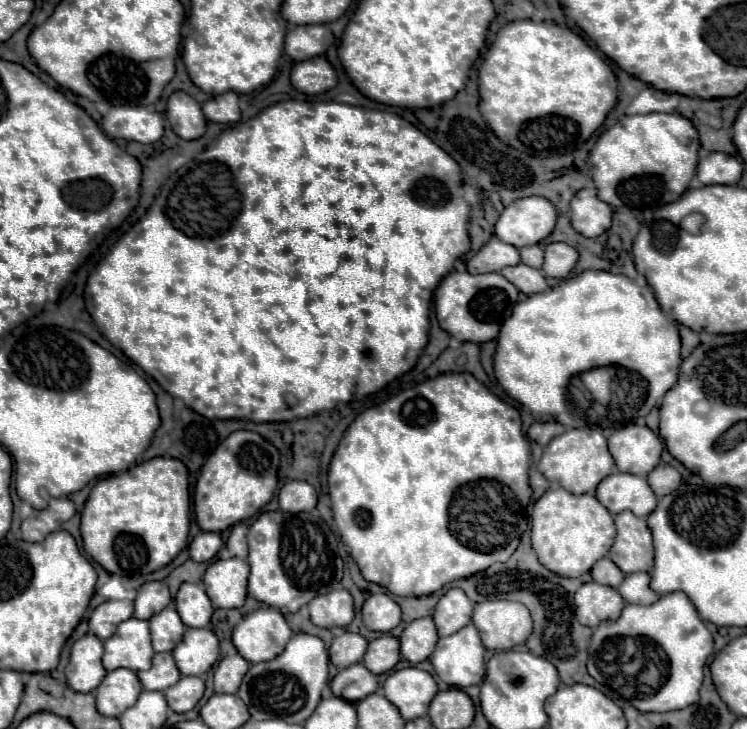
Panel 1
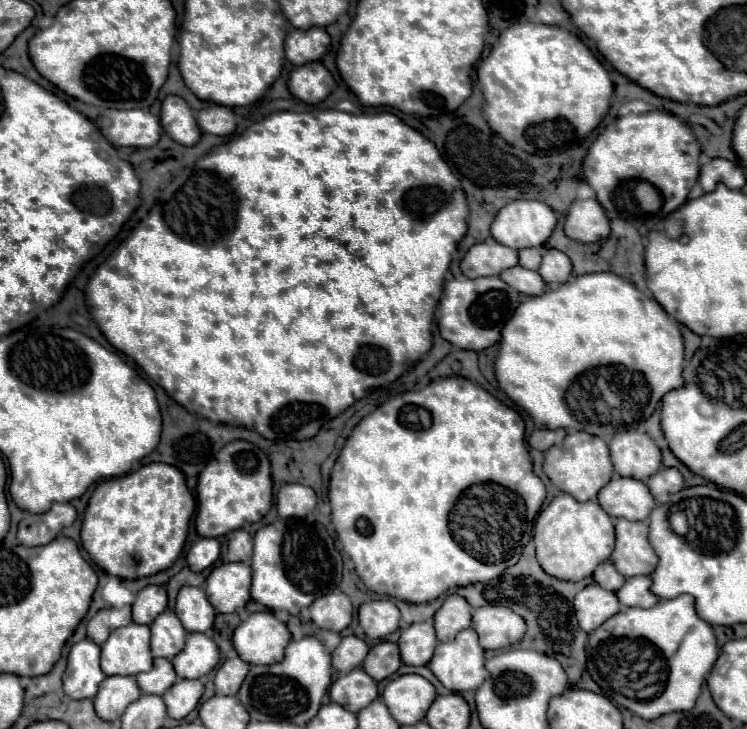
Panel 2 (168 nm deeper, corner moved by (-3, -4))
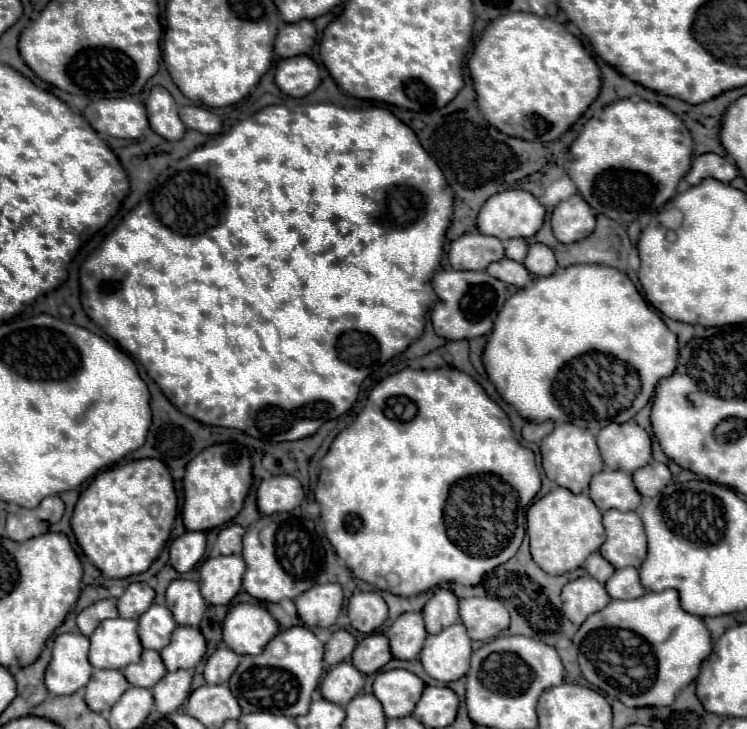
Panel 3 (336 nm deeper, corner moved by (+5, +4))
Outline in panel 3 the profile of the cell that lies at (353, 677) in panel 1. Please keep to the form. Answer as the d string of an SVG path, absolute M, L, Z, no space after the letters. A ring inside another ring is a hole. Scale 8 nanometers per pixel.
M340 662L324 676L320 692L328 702L346 706L364 688L364 674L358 672L350 662Z

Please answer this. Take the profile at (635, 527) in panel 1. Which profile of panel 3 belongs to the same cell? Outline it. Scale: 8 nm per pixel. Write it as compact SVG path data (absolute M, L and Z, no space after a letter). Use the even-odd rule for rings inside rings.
M608 510L604 512L604 528L606 542L600 546L600 554L614 568L640 568L646 558L646 534L640 516L636 512Z

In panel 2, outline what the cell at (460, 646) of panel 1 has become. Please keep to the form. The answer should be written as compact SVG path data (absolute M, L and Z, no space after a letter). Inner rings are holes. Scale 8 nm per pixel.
M466 628L452 642L440 642L436 646L428 668L444 688L464 692L476 690L484 680L488 680L484 660L484 650L478 644L476 630Z

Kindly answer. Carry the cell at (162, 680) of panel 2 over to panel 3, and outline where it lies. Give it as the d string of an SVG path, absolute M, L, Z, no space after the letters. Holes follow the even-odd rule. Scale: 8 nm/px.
M144 649L140 662L128 664L122 672L132 686L152 688L152 684L156 684L166 674L166 668L157 651Z

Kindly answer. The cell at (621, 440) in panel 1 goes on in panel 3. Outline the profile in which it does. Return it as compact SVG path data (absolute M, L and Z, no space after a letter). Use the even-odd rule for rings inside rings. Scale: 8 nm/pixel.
M636 416L623 423L610 422L596 436L604 464L610 470L622 470L632 474L652 460L650 436L636 422Z

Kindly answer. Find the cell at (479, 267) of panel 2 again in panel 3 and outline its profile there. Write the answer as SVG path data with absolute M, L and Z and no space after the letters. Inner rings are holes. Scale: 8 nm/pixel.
M468 232L450 244L448 260L454 270L486 270L490 262L504 258L504 246L498 238L480 232Z

